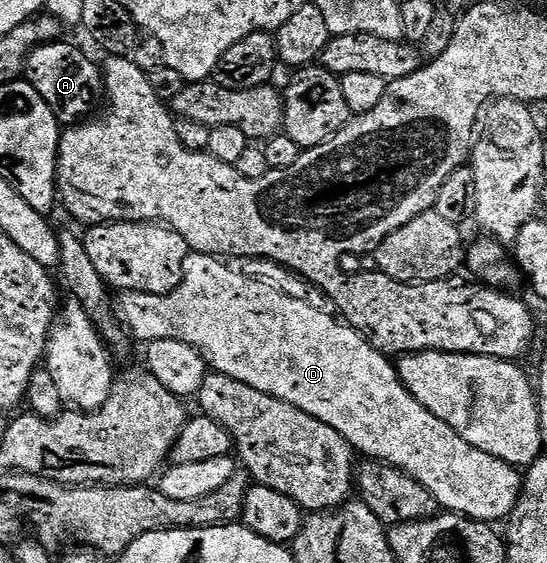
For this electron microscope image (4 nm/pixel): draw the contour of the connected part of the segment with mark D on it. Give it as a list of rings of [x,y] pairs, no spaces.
[[[193,252],[185,259],[185,273],[181,279],[180,286],[176,290],[168,292],[166,296],[147,294],[146,292],[122,292],[115,300],[116,315],[119,317],[122,325],[132,335],[134,332],[142,342],[150,340],[187,342],[187,346],[199,350],[199,354],[212,371],[223,374],[227,378],[235,378],[235,382],[243,382],[247,386],[255,386],[255,390],[259,390],[263,394],[271,394],[271,398],[279,398],[283,402],[287,402],[291,406],[295,406],[299,410],[319,418],[319,422],[327,422],[327,426],[339,430],[339,434],[343,434],[346,442],[360,455],[362,452],[362,457],[384,460],[385,463],[391,466],[402,468],[411,478],[415,478],[423,486],[427,486],[427,490],[431,490],[431,494],[436,498],[438,505],[442,509],[448,510],[453,514],[467,516],[470,520],[484,520],[486,522],[494,522],[493,520],[504,521],[511,515],[513,507],[517,505],[517,500],[521,496],[521,485],[523,483],[522,473],[518,469],[507,462],[496,460],[491,454],[483,454],[483,450],[475,450],[475,446],[471,446],[471,442],[463,442],[463,438],[459,438],[459,434],[455,434],[455,430],[451,430],[451,426],[447,426],[447,422],[435,418],[435,414],[431,414],[431,410],[423,407],[409,393],[407,386],[402,382],[401,376],[396,370],[394,361],[386,356],[385,353],[380,352],[379,349],[372,348],[369,341],[360,332],[356,332],[355,329],[338,319],[336,315],[333,315],[334,317],[328,316],[327,313],[320,312],[315,305],[308,304],[307,301],[300,300],[297,296],[288,296],[287,293],[280,292],[279,289],[272,288],[271,285],[264,284],[261,280],[252,280],[251,277],[244,276],[243,273],[236,272],[235,269],[228,268],[225,264],[228,263],[224,259],[216,256],[205,256],[202,252]]]

